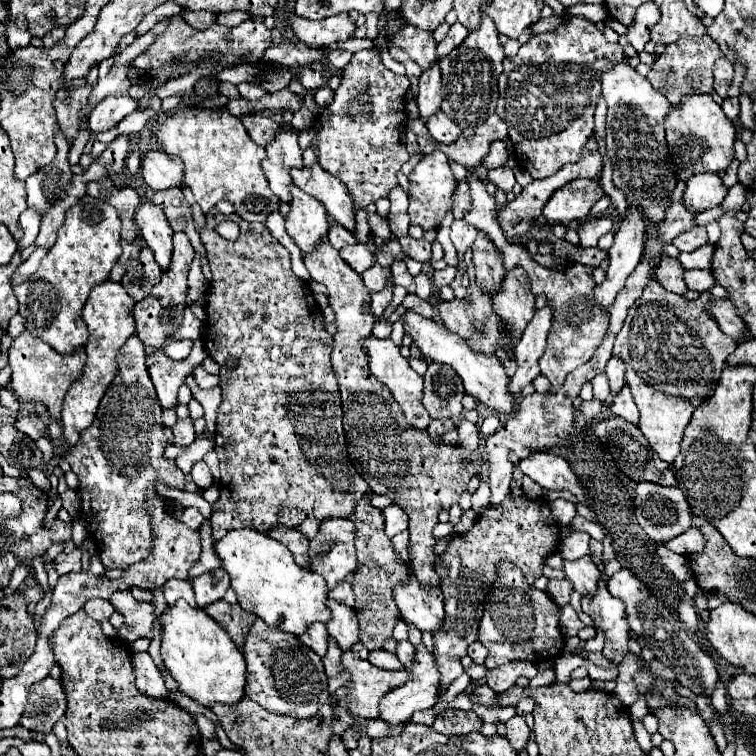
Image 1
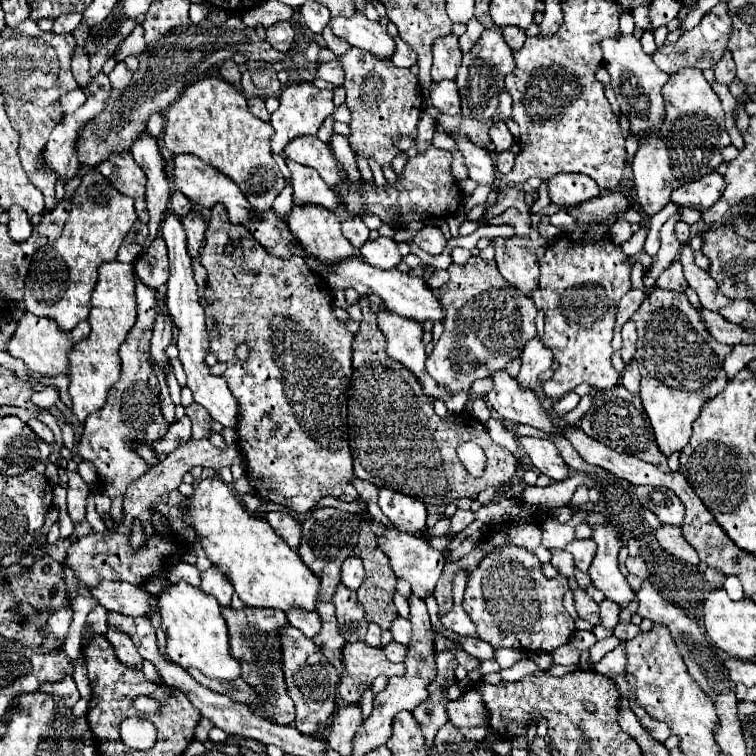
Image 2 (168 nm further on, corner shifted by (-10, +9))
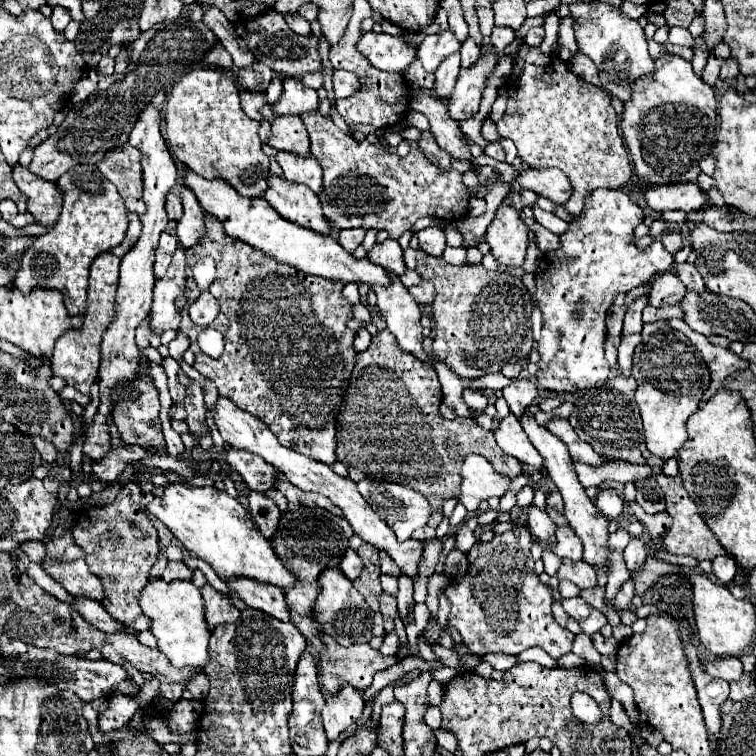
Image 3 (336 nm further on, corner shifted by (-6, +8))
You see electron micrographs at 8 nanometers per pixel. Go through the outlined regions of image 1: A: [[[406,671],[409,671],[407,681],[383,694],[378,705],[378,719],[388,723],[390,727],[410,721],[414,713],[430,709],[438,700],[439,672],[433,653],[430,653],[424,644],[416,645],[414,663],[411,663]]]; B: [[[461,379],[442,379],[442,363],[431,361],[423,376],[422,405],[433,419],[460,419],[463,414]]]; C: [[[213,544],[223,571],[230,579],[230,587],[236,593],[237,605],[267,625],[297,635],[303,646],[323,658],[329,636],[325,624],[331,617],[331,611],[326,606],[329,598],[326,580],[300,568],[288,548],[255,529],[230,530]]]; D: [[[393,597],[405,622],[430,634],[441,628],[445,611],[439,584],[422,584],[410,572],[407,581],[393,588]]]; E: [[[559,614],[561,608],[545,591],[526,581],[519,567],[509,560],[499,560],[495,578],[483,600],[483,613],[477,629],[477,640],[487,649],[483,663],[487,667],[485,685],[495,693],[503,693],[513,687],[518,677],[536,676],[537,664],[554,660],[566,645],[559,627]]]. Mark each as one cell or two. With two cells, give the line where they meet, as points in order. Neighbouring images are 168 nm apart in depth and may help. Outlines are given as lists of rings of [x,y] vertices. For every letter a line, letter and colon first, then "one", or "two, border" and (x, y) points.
A: one
B: one
C: two, border (325, 623), (314, 621), (297, 635)
D: one
E: two, border (535, 665), (524, 660), (514, 660), (487, 669)

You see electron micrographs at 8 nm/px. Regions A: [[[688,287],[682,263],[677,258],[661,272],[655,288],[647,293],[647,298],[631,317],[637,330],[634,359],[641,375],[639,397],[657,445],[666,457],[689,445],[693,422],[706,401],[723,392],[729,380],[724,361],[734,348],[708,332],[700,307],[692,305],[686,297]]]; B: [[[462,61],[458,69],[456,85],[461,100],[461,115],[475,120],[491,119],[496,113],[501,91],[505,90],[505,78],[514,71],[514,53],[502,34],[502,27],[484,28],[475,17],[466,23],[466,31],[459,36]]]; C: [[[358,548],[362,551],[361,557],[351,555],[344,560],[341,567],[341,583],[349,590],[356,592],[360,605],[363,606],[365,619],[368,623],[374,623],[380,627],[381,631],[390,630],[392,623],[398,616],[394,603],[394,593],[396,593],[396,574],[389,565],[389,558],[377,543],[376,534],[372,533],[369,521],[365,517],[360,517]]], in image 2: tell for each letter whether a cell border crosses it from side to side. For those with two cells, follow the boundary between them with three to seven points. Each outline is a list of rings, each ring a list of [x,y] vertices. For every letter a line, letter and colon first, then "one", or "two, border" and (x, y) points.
A: two, border (655, 287), (670, 289), (684, 291)
B: two, border (484, 28), (471, 48), (463, 53)
C: two, border (361, 557), (364, 579), (356, 592)

